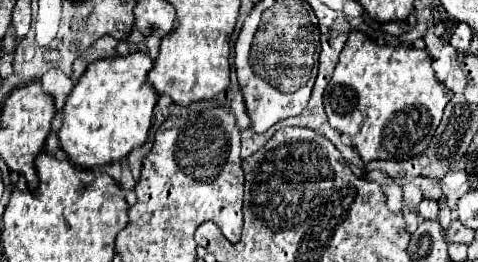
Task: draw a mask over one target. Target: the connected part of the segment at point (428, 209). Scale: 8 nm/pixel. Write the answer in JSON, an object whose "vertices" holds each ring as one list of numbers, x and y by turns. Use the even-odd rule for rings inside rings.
{"vertices":[[425,199,419,207,419,213,421,213,423,219,435,219,437,211,439,211,439,205,435,201,429,201,429,199]]}

